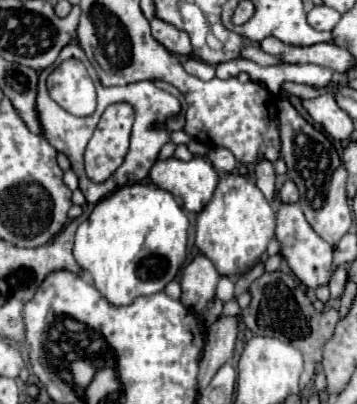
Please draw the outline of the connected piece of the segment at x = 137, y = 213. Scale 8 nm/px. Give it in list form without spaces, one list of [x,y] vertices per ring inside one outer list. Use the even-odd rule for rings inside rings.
[[[138,183],[126,185],[112,195],[104,197],[90,217],[80,223],[74,239],[74,259],[78,265],[88,271],[94,279],[94,287],[112,303],[112,305],[130,305],[140,295],[152,295],[164,291],[164,287],[176,279],[187,259],[188,217],[182,207],[176,203],[170,191],[160,187]]]

